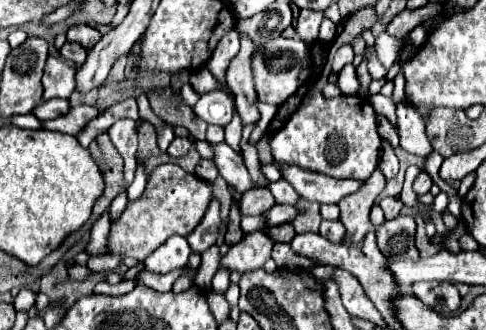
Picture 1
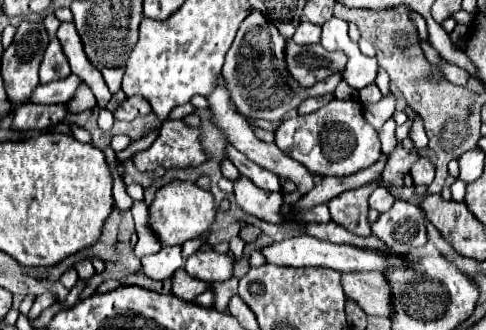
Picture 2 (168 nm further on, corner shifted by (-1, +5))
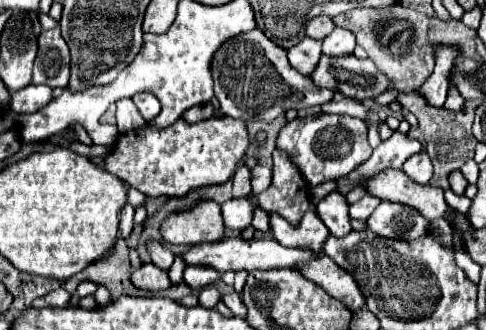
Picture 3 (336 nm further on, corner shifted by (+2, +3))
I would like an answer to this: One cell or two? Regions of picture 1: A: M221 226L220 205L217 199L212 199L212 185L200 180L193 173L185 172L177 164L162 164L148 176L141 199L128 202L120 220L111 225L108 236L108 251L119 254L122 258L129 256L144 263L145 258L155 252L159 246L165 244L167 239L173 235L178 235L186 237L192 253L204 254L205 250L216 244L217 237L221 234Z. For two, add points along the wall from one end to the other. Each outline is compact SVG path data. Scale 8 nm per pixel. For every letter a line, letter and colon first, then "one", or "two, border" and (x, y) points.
A: two, border (212, 199), (200, 221), (186, 237)

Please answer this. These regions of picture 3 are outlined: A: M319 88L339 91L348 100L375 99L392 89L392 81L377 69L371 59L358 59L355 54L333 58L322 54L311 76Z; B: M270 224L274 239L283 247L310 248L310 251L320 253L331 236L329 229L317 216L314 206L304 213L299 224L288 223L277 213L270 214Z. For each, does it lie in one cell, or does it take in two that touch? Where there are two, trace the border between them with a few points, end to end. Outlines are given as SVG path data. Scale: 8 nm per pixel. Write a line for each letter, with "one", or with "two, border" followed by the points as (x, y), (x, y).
A: one
B: one

